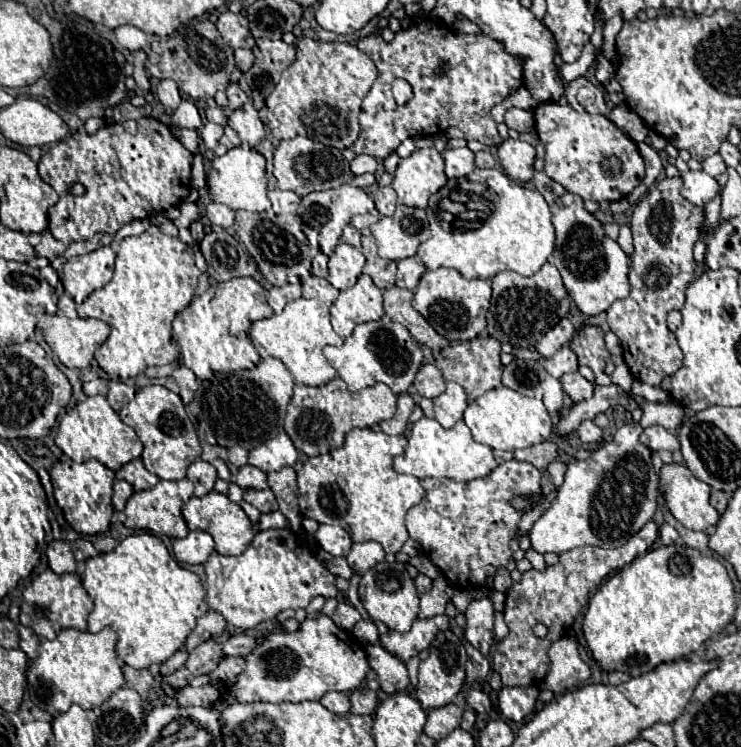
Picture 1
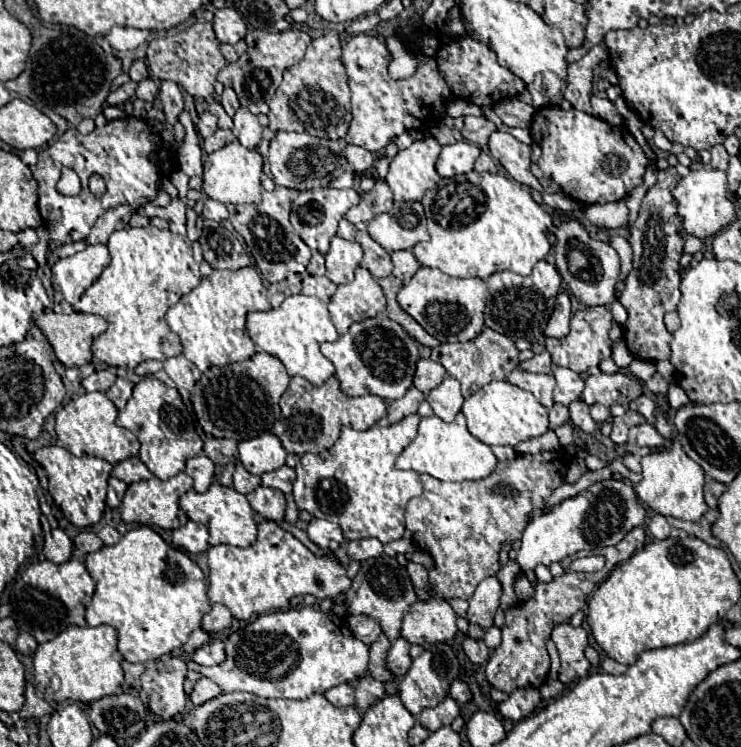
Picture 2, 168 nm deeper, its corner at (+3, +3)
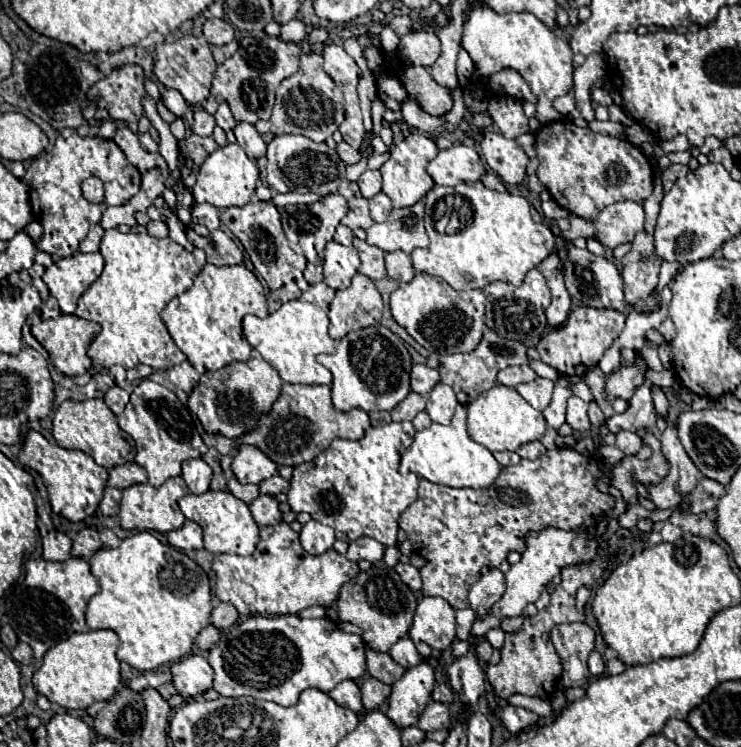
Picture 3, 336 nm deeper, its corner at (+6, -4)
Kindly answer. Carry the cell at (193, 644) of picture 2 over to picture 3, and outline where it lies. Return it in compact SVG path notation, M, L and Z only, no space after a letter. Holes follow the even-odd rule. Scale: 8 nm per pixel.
M208 624L208 626L198 634L198 638L196 638L196 648L202 650L202 652L206 652L206 650L210 650L210 648L218 642L218 638L220 638L220 630L214 628L212 624Z

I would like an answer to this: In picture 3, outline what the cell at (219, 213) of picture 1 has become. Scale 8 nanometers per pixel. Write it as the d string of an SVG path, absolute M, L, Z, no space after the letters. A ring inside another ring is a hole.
M196 204L192 208L192 222L194 224L204 224L210 232L220 226L220 212L216 206L210 204Z

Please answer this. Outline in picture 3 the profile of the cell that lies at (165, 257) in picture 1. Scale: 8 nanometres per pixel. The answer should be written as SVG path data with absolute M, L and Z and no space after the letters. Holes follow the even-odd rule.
M108 230L102 238L100 254L106 260L106 266L100 278L80 296L76 308L78 318L86 318L102 326L100 334L88 348L92 362L106 370L116 364L126 370L136 368L138 364L148 364L154 370L168 370L170 366L184 362L186 356L176 348L160 320L160 312L172 298L184 294L198 276L192 252L176 244L172 238Z

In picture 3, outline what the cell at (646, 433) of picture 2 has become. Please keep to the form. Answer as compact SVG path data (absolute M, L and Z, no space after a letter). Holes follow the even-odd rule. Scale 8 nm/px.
M618 432L616 434L616 446L624 452L624 454L638 454L638 450L642 448L642 438L636 432Z

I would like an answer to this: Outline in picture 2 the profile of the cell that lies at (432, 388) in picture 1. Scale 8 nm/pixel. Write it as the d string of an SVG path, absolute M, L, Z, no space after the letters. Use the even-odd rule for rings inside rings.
M419 359L413 385L427 395L431 389L435 389L435 385L439 385L439 381L443 381L443 377L445 377L443 365L431 359Z

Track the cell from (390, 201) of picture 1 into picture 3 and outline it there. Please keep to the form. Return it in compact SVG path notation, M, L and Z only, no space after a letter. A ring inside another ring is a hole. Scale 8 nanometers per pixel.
M384 192L370 198L370 216L374 218L374 222L384 222L388 218L390 210L392 210L392 202Z

